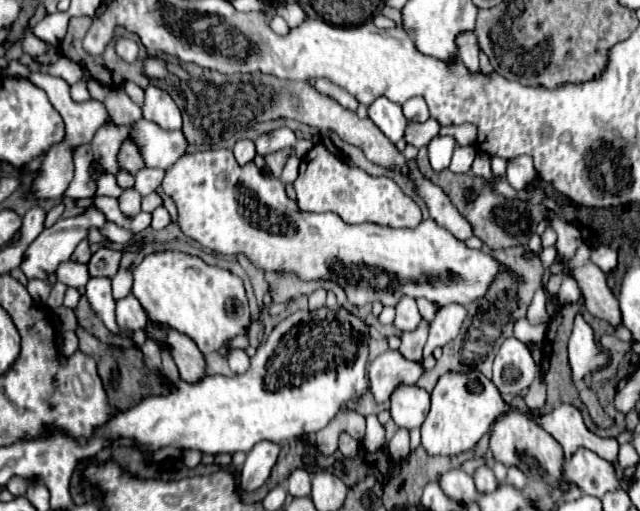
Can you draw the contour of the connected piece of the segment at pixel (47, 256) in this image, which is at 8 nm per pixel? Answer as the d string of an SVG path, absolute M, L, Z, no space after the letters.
M89 207L89 209L85 209L83 213L73 215L73 217L67 217L67 219L61 217L53 227L45 227L45 229L39 233L39 237L37 237L37 239L29 245L29 249L25 251L25 259L23 259L23 263L21 263L21 271L25 273L25 277L29 277L29 279L33 279L33 277L45 279L49 273L55 273L55 269L57 269L59 263L69 261L69 257L71 257L71 253L75 251L75 247L79 245L79 241L87 239L89 227L101 227L101 233L103 233L105 237L109 237L109 239L115 241L115 243L123 243L123 245L129 243L129 241L133 241L133 237L135 237L133 231L127 231L127 229L115 225L113 221L107 221L105 215L103 215L97 207Z

